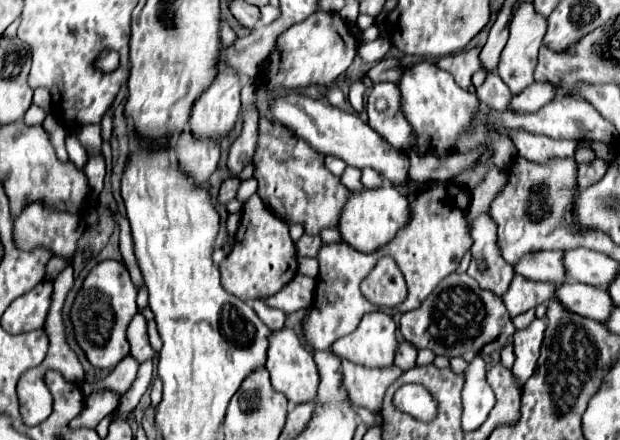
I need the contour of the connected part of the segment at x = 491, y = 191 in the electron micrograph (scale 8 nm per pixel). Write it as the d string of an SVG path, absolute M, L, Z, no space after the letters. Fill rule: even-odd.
M493 168L487 178L471 192L471 210L469 210L469 222L483 210L489 210L491 200L497 196L501 184L507 182L507 174L503 174L501 170Z

